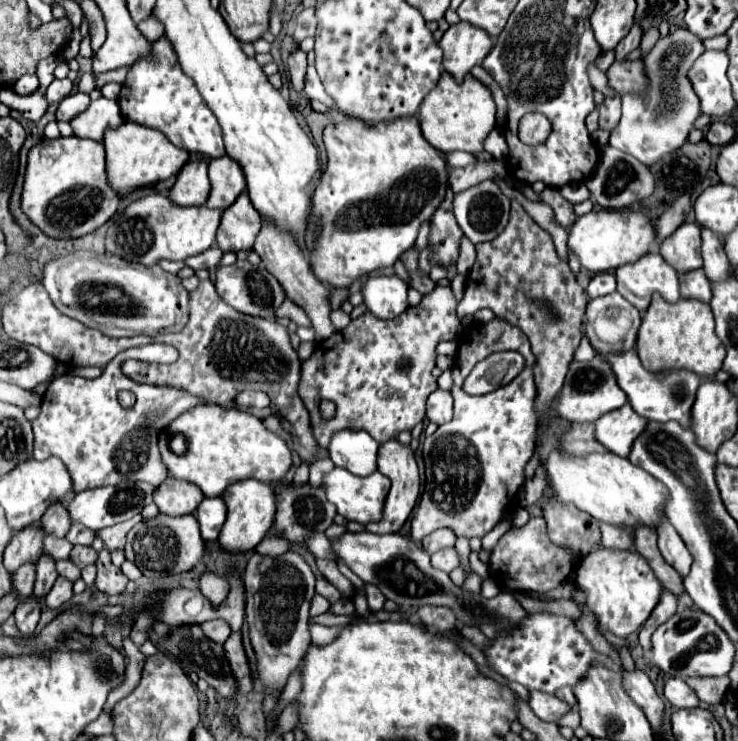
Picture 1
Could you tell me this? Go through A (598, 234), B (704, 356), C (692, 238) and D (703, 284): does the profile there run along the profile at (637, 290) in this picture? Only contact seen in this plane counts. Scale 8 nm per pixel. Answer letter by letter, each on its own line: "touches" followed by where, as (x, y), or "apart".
A: touches (632, 262)
B: touches (662, 297)
C: touches (667, 262)
D: touches (679, 285)

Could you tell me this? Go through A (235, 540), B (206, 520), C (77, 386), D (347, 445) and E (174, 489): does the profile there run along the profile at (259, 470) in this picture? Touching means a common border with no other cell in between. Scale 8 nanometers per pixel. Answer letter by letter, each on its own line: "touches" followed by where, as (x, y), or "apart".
A: touches (247, 478)
B: touches (213, 496)
C: touches (164, 428)
D: apart
E: touches (189, 482)

